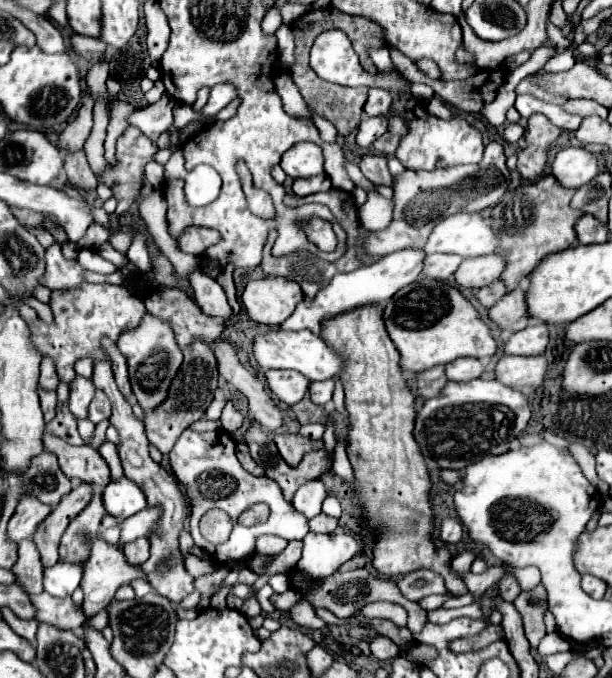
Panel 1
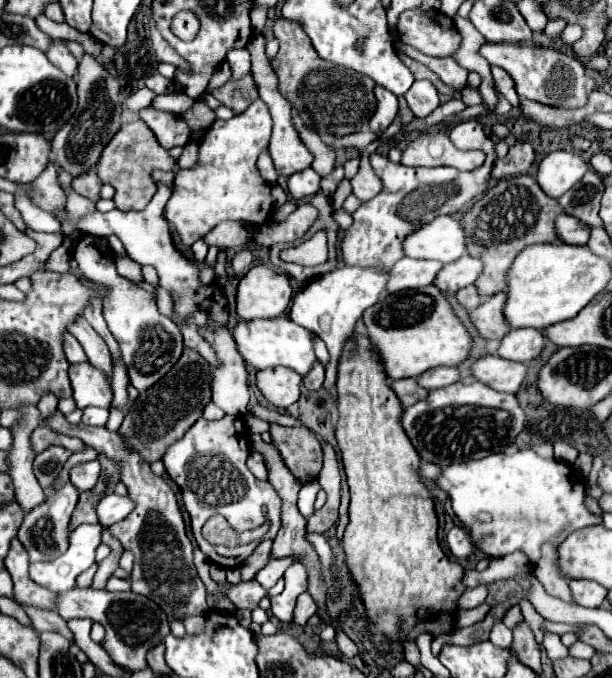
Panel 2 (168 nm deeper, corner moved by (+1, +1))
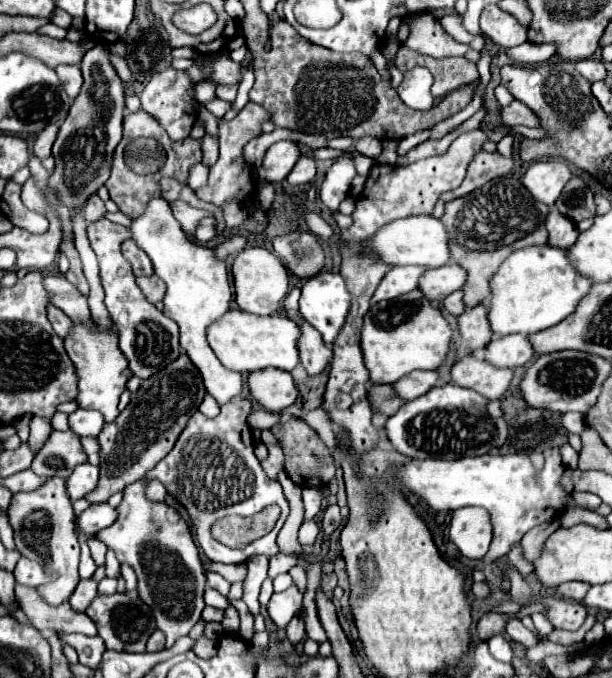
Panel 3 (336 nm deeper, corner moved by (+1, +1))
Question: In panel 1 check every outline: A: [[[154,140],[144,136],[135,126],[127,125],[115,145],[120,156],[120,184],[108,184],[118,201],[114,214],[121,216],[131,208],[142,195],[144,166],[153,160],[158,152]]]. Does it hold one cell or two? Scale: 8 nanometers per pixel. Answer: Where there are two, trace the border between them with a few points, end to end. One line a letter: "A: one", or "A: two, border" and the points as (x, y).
A: one

